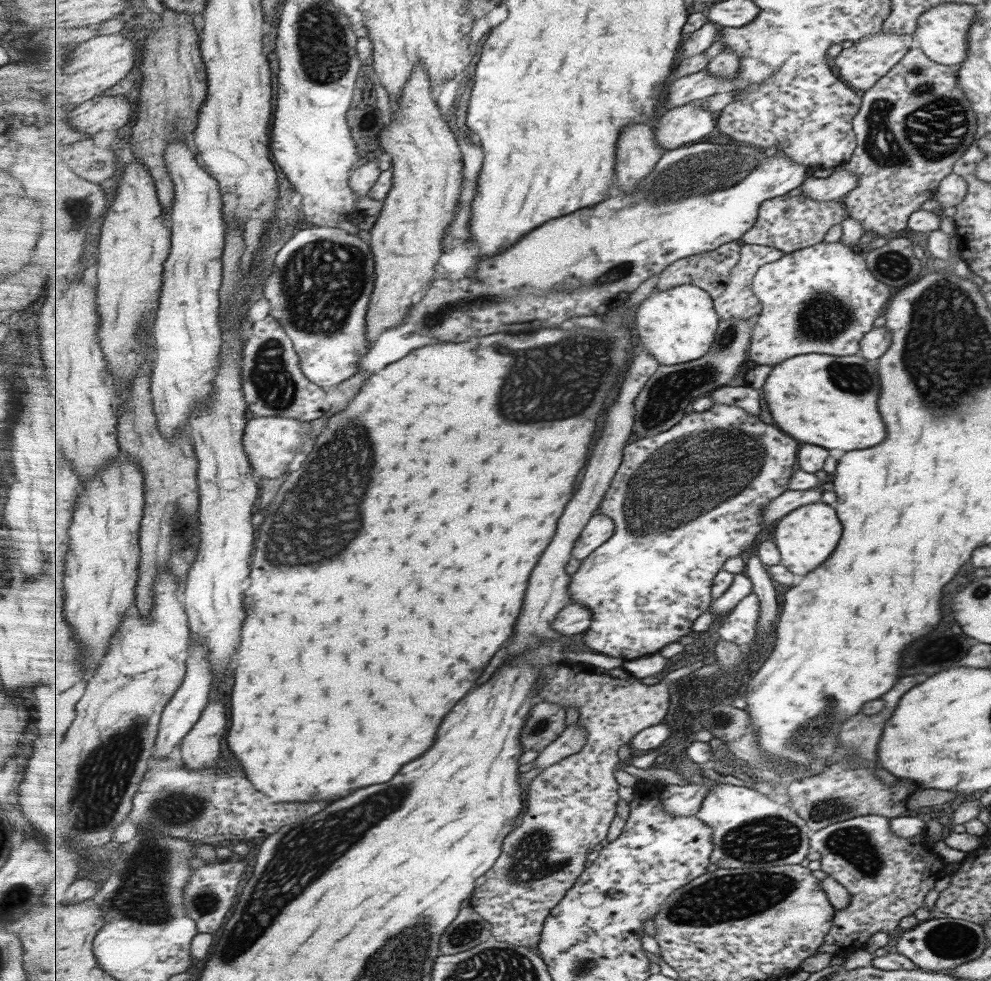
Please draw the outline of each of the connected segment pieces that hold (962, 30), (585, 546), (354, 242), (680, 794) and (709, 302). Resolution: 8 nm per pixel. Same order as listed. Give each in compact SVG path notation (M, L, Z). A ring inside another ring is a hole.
M941 3L932 6L919 15L912 33L915 45L929 60L940 65L956 68L966 55L969 38L969 23L972 21L975 7L963 3Z
M606 514L595 515L581 533L580 540L576 542L576 548L572 556L584 561L589 555L596 552L616 533L615 521Z
M320 226L319 228L301 230L297 236L293 236L293 238L283 244L283 246L285 246L285 248L282 247L280 251L273 254L272 267L268 271L265 284L261 291L261 296L264 296L270 305L270 312L268 314L275 317L282 326L285 327L288 335L292 338L292 341L296 345L297 352L301 357L301 370L304 371L304 374L307 375L309 380L312 380L323 388L348 381L351 377L355 377L360 373L360 362L370 351L367 318L369 304L374 293L374 288L376 287L376 262L370 242L365 242L363 238L349 234L349 232L345 232L345 230L341 228Z
M693 783L683 786L669 786L663 795L664 810L674 816L693 816L700 812L706 796L713 787Z
M694 284L671 290L656 290L633 314L638 341L661 365L674 366L704 357L715 345L720 328L720 315L709 291Z

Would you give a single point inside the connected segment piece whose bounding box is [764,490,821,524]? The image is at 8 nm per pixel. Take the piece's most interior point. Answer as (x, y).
(791, 500)

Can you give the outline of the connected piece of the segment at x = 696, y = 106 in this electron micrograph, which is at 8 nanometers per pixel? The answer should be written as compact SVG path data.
M701 99L668 110L656 124L655 140L664 150L675 150L685 144L699 143L717 126L717 113L703 108Z

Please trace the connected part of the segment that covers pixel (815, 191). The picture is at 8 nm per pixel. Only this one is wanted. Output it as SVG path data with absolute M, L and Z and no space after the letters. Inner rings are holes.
M835 166L833 173L825 178L816 178L811 175L800 186L801 193L817 202L827 202L843 197L857 184L856 176L841 166Z

